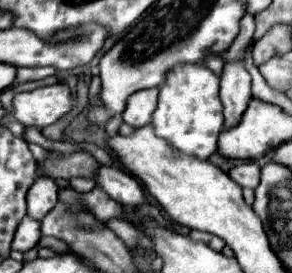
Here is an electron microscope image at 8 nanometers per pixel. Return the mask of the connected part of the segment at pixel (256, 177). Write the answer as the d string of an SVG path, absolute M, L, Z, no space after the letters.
M242 162L234 166L228 176L238 182L242 188L256 188L260 182L260 164L258 162Z

